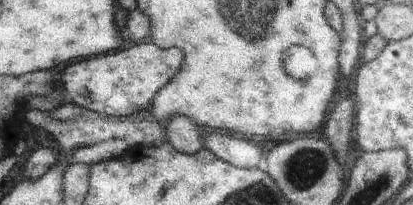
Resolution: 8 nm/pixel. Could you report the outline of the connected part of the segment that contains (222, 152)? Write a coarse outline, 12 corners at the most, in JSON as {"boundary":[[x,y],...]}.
{"boundary":[[214,132],[203,148],[234,166],[256,167],[262,150],[251,141]]}

